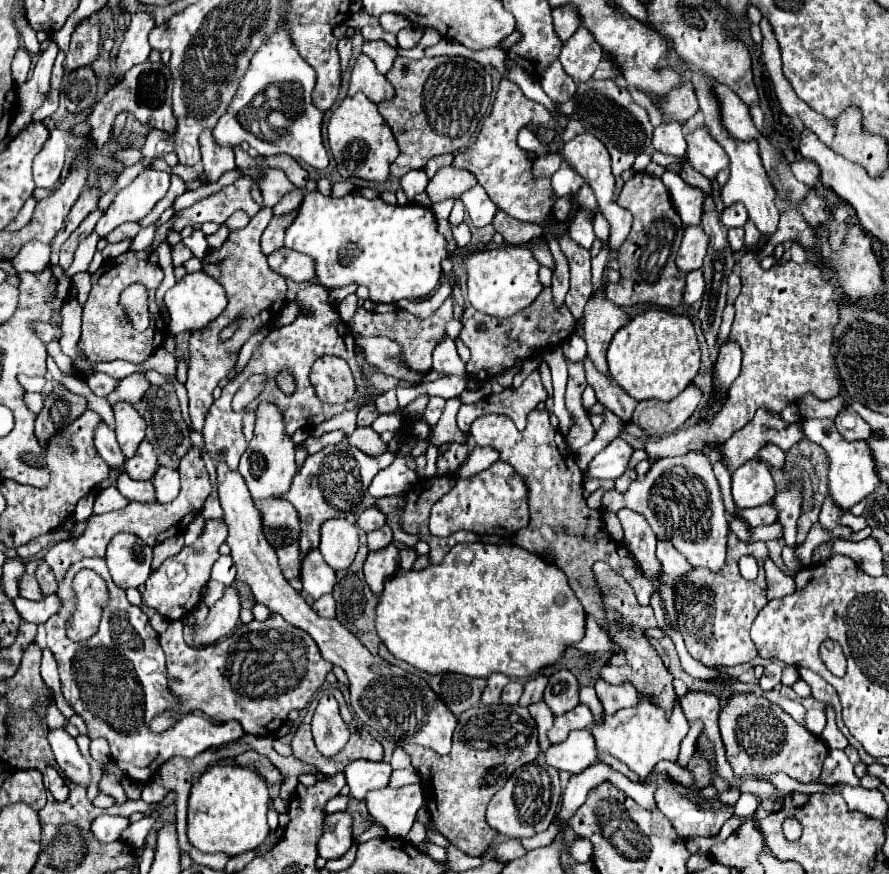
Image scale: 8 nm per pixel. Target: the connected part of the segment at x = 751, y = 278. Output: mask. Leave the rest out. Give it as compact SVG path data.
M756 251L746 253L740 259L738 269L742 291L734 301L736 317L728 339L742 349L742 371L732 383L718 415L708 423L680 429L646 443L644 449L650 457L662 459L670 455L686 455L688 451L710 451L712 447L726 443L732 433L752 421L760 407L768 407L772 413L782 413L806 395L814 395L820 401L840 395L842 383L838 381L830 349L834 343L834 327L840 321L840 301L836 287L824 277L822 269L812 261L802 265L788 261L786 265L764 271L756 259Z

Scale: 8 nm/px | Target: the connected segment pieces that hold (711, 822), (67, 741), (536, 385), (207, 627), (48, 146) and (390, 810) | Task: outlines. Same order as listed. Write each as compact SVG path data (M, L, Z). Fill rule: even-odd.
M664 773L658 775L656 783L660 785L656 791L658 809L668 817L676 831L684 835L684 839L712 837L728 817L732 817L732 811L702 811L696 805L700 797L678 783L664 783Z
M56 729L56 731L48 731L48 741L54 751L56 763L64 771L64 775L72 783L80 783L88 787L92 781L92 769L86 757L80 753L76 739L70 737L64 729Z
M534 371L520 389L504 389L498 395L488 395L478 403L472 405L462 405L458 411L458 427L460 431L468 433L468 427L480 417L480 415L490 415L490 413L502 413L508 415L516 429L524 430L527 423L528 413L536 409L538 401L546 401L548 391L542 385L540 371Z
M228 585L224 589L222 599L210 607L208 619L204 623L198 623L192 615L184 617L184 625L190 625L194 629L194 641L196 643L212 643L220 637L226 637L238 627L240 621L240 595L234 585Z
M60 129L50 131L48 141L34 159L34 183L36 187L52 187L62 173L68 151L68 135Z
M420 783L402 789L376 789L366 795L370 815L388 829L388 835L398 839L406 837L414 825L416 811L426 805L426 796ZM394 827L394 831L392 831Z

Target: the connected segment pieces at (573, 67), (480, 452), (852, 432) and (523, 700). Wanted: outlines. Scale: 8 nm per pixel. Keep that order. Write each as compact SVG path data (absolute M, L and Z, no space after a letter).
M578 27L578 31L564 43L560 53L560 63L564 71L576 81L588 81L602 61L600 45L592 39L592 33L586 27Z
M472 447L466 463L458 469L458 477L470 477L470 475L476 475L484 469L488 469L492 463L496 463L500 457L498 457L498 451L494 447Z
M844 407L838 413L836 427L846 441L860 441L860 439L868 439L872 435L870 425L852 407Z
M536 675L536 677L530 677L524 685L524 693L520 697L520 703L518 705L532 705L532 703L538 703L542 701L542 693L544 693L544 687L546 687L548 679L544 675Z

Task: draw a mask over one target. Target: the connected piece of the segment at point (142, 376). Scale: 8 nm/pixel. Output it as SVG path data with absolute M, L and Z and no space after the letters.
M138 371L134 375L130 375L130 377L124 377L120 381L118 389L114 389L108 395L108 401L110 401L112 407L116 403L120 403L120 401L138 401L138 397L142 397L148 387L150 387L150 383L146 379L146 371Z

